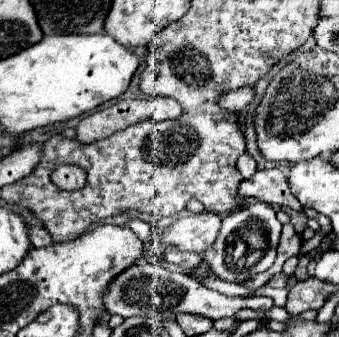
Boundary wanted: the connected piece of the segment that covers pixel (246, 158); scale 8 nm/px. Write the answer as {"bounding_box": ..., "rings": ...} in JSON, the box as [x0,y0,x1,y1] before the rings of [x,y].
{"bounding_box":[237,152,257,178],"rings":[[[245,152],[245,154],[241,154],[239,160],[237,160],[237,168],[239,168],[239,174],[241,174],[243,178],[251,178],[251,176],[255,174],[255,170],[257,170],[257,164],[255,164],[255,160]]]}

